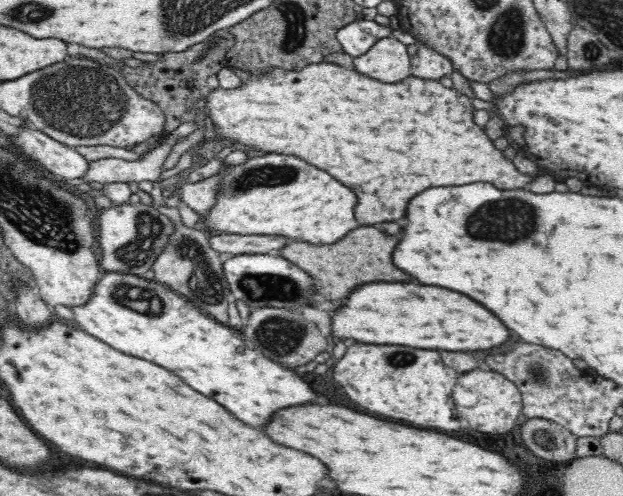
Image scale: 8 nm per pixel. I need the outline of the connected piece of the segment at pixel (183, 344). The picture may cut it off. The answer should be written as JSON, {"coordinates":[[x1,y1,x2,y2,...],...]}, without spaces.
{"coordinates":[[103,272,94,287,91,299,84,306,69,309,66,314,70,316,70,320,75,319,88,334,110,345,116,351,150,361,172,371,189,387,201,391,207,397,213,397,237,419,255,425,259,429,265,429,265,425,271,421,271,415,279,409,319,401,319,395,297,373,245,347,240,334,215,318,210,318,185,297,155,279,146,280,142,276,121,272]]}

